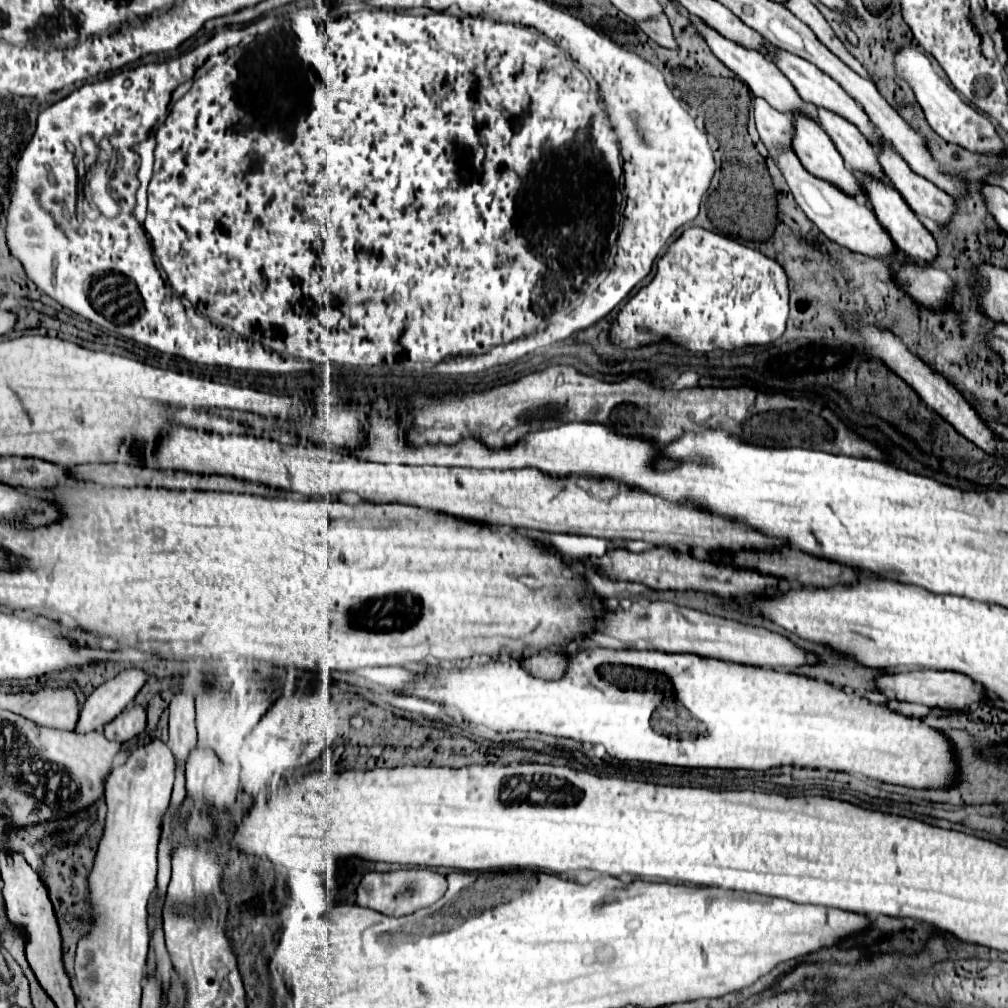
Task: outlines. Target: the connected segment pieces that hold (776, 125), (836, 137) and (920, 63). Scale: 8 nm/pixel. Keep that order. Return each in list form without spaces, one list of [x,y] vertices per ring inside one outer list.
[[[752,98],[752,108],[754,108],[754,120],[758,134],[766,148],[772,152],[780,152],[782,148],[792,148],[790,144],[790,118],[788,114],[782,114],[774,110],[766,100],[762,98]]]
[[[818,110],[816,122],[830,136],[836,150],[844,158],[844,164],[854,174],[864,172],[872,174],[878,180],[886,180],[886,176],[882,176],[882,168],[878,168],[878,162],[874,160],[874,150],[870,148],[866,136],[852,122],[830,110]]]
[[[900,48],[900,50],[896,50],[894,70],[896,70],[896,76],[912,88],[912,92],[916,96],[916,102],[922,106],[922,110],[926,114],[928,124],[944,140],[954,142],[954,144],[958,144],[958,146],[962,146],[970,152],[980,152],[980,154],[986,154],[986,152],[996,152],[998,154],[998,152],[1006,150],[1004,140],[996,134],[990,120],[986,116],[978,114],[972,106],[968,106],[966,102],[960,100],[958,92],[952,86],[948,86],[936,74],[936,70],[934,70],[934,66],[932,66],[932,62],[930,62],[930,58],[926,56],[924,50],[920,50],[920,48]]]

